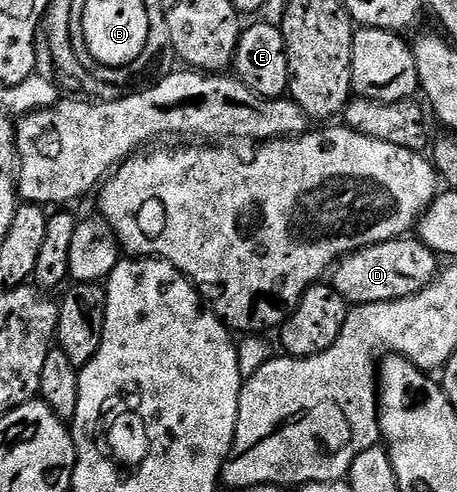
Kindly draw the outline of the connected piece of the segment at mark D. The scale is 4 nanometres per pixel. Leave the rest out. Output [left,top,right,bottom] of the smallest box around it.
[329,236,441,306]

